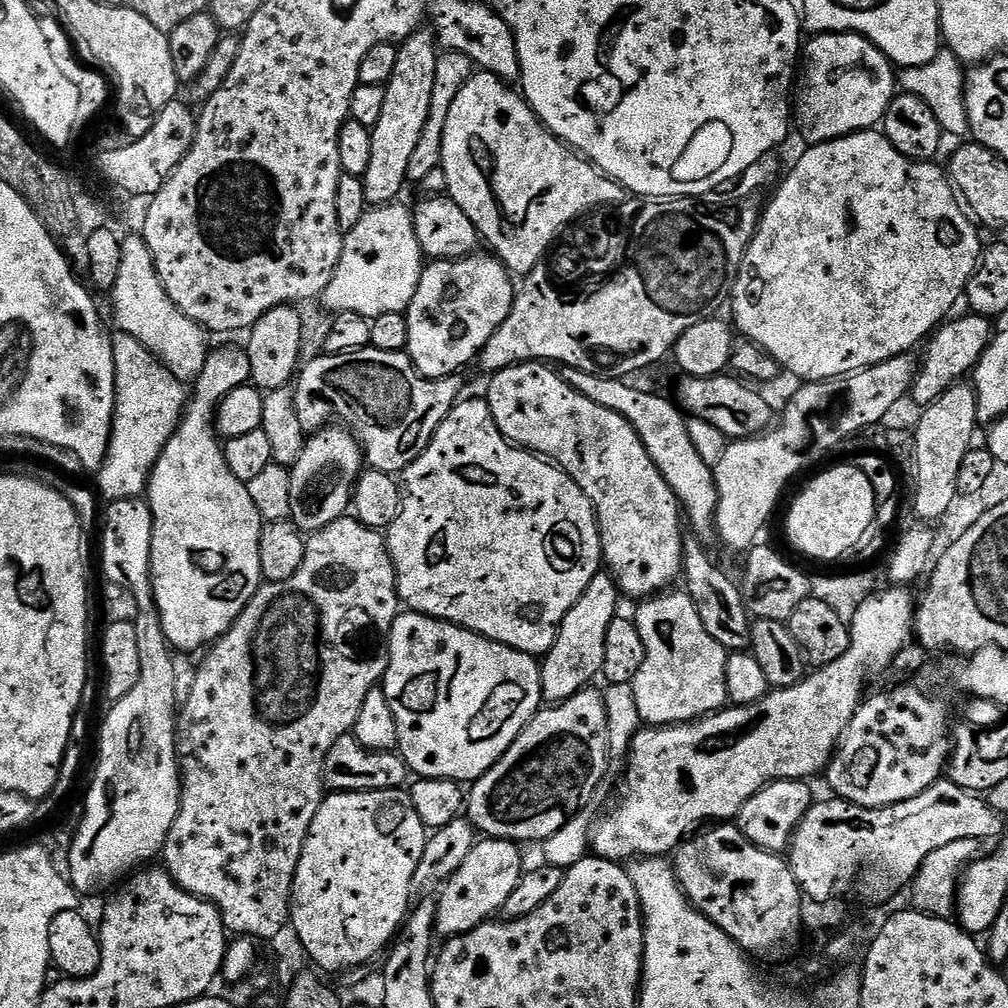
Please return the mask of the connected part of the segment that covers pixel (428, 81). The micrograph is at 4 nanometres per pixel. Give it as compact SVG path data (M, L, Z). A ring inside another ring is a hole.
M422 26L410 34L396 50L394 74L390 74L386 90L386 103L382 115L372 127L370 166L362 177L367 203L372 206L391 204L409 183L410 157L418 147L418 138L430 118L430 98L434 94L434 70L438 55L438 41L431 27Z

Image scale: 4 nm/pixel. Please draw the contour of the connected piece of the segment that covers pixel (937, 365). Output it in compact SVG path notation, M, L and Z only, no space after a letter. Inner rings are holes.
M957 315L941 324L927 341L920 360L920 371L916 373L910 393L911 399L916 399L920 406L932 404L943 392L961 383L982 358L982 350L986 350L992 337L992 324L989 317L967 315Z

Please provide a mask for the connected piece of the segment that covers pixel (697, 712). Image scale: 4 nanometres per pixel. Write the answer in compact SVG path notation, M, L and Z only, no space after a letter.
M665 590L645 599L634 613L636 629L642 634L644 661L642 670L632 679L634 702L638 706L641 721L648 726L667 726L686 724L689 720L699 720L702 716L711 716L729 703L727 690L727 660L730 652L722 647L707 633L706 626L699 618L695 606L684 590L672 592Z

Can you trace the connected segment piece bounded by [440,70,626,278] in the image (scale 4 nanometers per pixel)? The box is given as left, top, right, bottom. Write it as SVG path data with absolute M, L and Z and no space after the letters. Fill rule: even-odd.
M483 70L464 83L462 90L458 90L458 98L454 98L454 106L450 106L440 162L448 183L447 195L474 222L479 239L493 248L489 249L496 259L520 278L534 270L561 230L589 210L619 205L626 196L625 189L615 180L559 140L533 114L532 107L515 87Z

